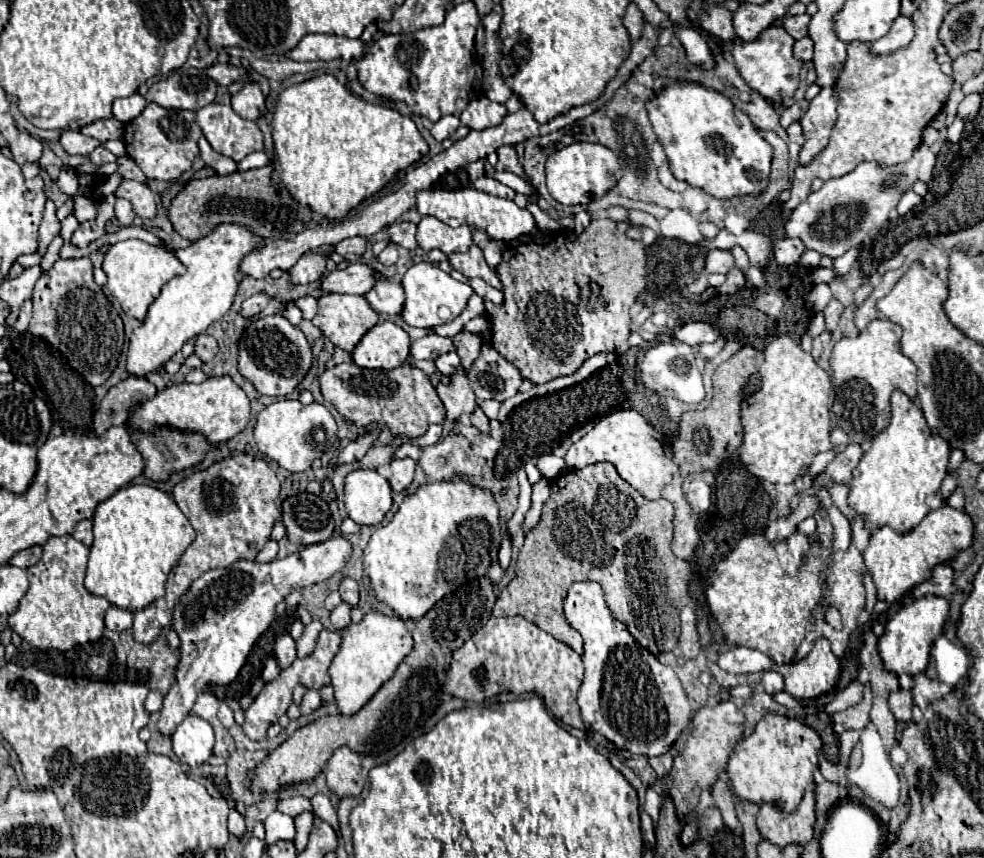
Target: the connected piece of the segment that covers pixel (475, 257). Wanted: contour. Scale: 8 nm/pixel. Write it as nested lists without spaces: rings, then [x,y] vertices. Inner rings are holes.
[[[471,245],[465,253],[449,255],[449,263],[453,269],[463,273],[465,277],[481,277],[485,283],[489,283],[495,289],[501,289],[501,281],[495,271],[491,271],[483,259],[483,251],[477,245]]]

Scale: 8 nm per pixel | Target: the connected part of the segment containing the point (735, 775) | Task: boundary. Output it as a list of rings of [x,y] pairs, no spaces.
[[[767,711],[755,725],[749,737],[735,743],[727,763],[727,775],[739,799],[751,803],[771,803],[785,813],[793,813],[807,789],[813,787],[813,771],[817,755],[823,747],[815,729],[797,717],[785,717]]]

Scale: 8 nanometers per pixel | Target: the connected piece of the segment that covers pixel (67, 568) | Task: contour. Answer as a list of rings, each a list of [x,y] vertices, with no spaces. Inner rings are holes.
[[[71,535],[51,537],[43,545],[43,557],[39,563],[27,567],[29,575],[29,591],[21,599],[17,613],[7,619],[11,631],[15,631],[21,639],[31,643],[37,649],[59,649],[67,651],[73,645],[83,645],[89,641],[97,641],[105,629],[105,611],[109,609],[109,601],[103,597],[95,597],[85,591],[83,577],[87,569],[89,547]]]

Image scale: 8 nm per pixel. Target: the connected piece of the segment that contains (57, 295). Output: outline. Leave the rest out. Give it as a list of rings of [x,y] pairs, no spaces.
[[[89,257],[59,259],[51,271],[39,277],[33,289],[33,317],[29,333],[51,343],[89,385],[103,385],[119,363],[125,343],[123,321],[113,313],[113,305],[93,281],[93,265]]]

